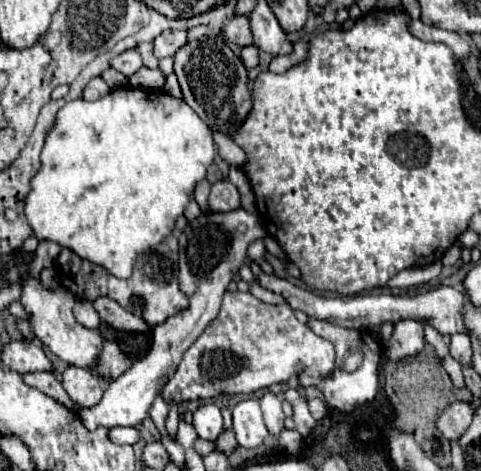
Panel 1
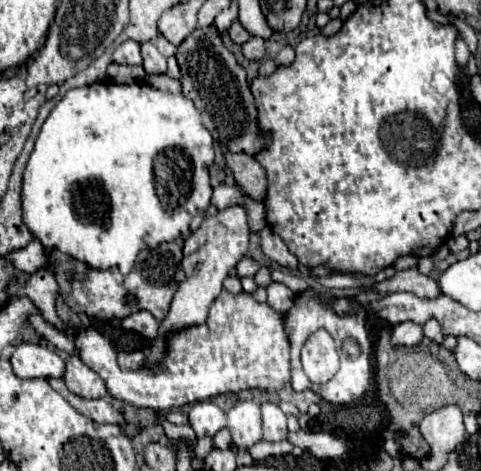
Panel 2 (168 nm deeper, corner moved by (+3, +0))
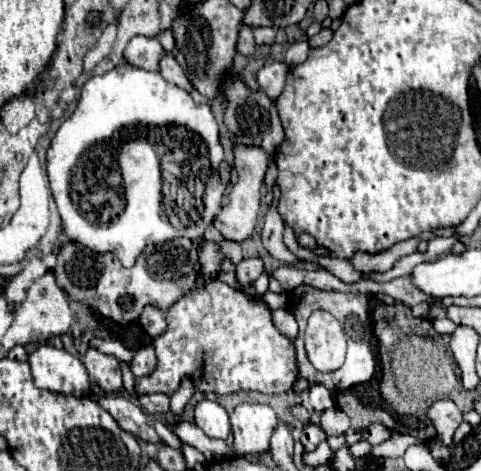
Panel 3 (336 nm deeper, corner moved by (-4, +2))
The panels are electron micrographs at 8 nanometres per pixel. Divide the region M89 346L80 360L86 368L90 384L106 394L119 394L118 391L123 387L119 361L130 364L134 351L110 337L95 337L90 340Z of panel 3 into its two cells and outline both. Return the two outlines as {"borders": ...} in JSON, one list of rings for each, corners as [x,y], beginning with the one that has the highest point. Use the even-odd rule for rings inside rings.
{"borders":[[[[95,337],[89,342],[91,349],[95,349],[102,354],[115,356],[120,361],[131,363],[134,351],[129,350],[121,341],[113,338]]],[[[89,348],[80,356],[80,360],[94,389],[110,395],[119,394],[118,391],[123,387],[119,359]]]]}

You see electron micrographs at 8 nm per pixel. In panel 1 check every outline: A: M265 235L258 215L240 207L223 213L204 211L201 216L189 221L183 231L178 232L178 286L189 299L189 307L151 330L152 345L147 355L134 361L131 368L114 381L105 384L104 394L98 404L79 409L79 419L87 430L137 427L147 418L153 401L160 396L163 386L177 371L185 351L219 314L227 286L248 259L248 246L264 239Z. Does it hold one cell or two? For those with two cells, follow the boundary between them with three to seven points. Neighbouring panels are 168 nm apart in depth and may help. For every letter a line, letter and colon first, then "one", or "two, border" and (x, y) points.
A: one

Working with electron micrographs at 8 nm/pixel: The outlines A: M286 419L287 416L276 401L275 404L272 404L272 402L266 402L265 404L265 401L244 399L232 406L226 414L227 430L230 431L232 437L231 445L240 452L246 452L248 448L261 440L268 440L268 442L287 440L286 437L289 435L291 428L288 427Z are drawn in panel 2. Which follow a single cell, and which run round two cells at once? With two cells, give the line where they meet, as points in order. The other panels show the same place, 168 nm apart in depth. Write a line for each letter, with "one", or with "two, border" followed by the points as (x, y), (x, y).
A: two, border (261, 402), (261, 437), (263, 439)

